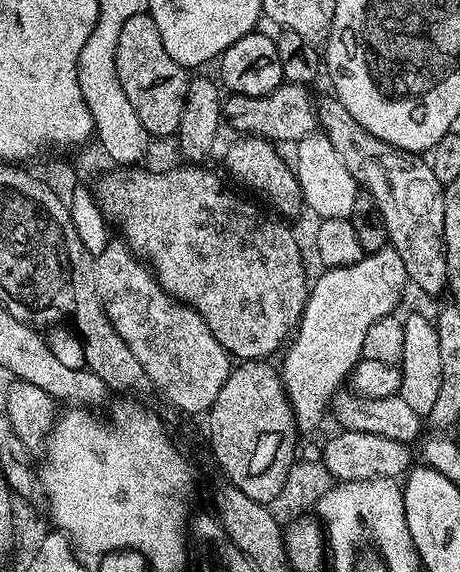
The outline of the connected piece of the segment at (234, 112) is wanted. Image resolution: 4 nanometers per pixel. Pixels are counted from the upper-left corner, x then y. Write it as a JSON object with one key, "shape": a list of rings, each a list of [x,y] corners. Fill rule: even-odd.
{"shape":[[[286,82],[279,85],[277,90],[273,90],[264,96],[250,96],[249,94],[231,94],[222,101],[222,119],[231,128],[236,128],[239,134],[251,136],[262,136],[265,140],[280,142],[279,140],[291,140],[298,142],[301,138],[308,136],[310,132],[317,128],[317,100],[311,97],[312,89],[302,84],[288,84]]]}

